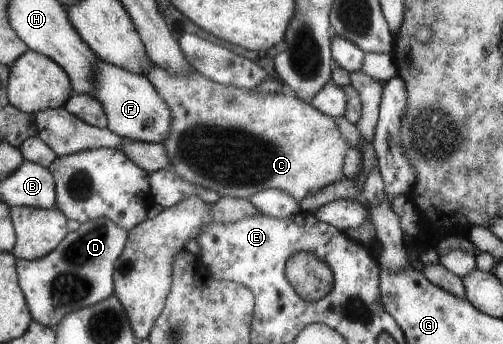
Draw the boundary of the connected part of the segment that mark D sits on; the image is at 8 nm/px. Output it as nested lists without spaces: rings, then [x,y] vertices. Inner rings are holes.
[[[107,217],[91,219],[82,223],[75,232],[70,232],[67,239],[60,244],[56,251],[42,259],[19,259],[19,274],[22,289],[26,294],[32,315],[36,321],[50,327],[58,327],[72,312],[95,306],[116,295],[115,276],[119,259],[126,251],[130,230],[123,228],[114,220]]]

